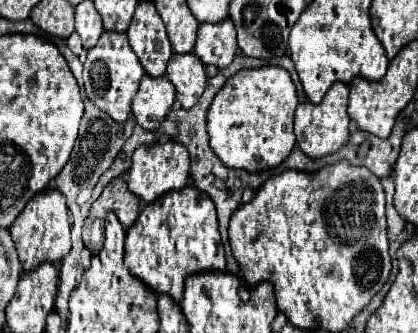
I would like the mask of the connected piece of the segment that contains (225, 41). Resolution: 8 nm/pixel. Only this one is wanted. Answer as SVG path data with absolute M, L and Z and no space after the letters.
M223 19L219 23L203 23L197 31L197 43L193 53L205 63L213 63L219 69L227 67L237 55L237 37L231 19Z

